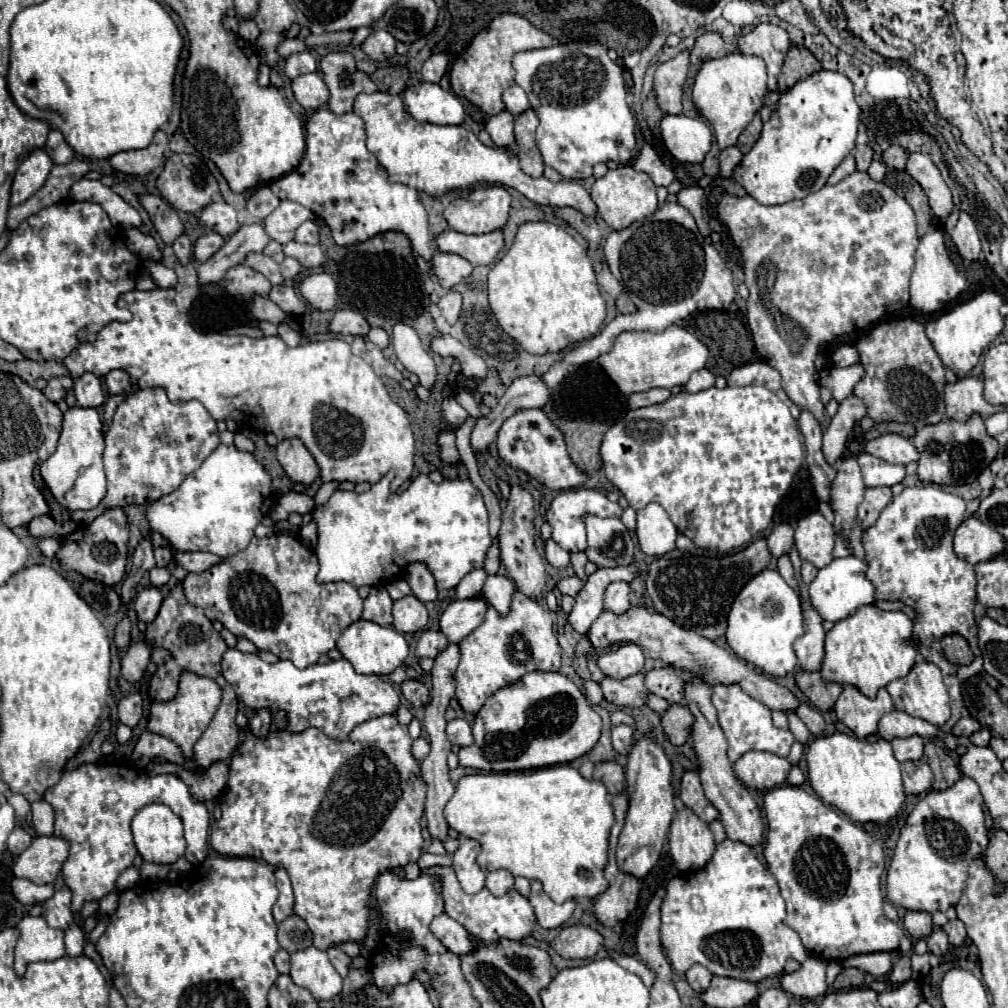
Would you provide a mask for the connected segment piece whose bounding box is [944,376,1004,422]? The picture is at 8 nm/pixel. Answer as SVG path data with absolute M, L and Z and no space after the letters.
M966 376L956 380L954 384L944 386L944 404L946 404L946 416L958 422L964 422L970 418L970 414L978 412L982 418L988 418L990 414L1004 410L998 406L992 406L982 396L982 378Z

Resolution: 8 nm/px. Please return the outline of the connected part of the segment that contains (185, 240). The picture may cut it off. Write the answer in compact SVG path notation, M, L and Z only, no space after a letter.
M182 234L182 236L172 244L172 248L174 248L174 254L176 254L178 262L180 262L182 266L186 266L186 264L190 262L190 258L192 258L192 244L190 244L190 238L188 238L186 234Z

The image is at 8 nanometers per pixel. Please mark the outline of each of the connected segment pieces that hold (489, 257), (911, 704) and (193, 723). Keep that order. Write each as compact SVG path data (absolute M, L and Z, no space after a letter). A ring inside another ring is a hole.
M448 230L448 232L442 232L436 242L438 242L438 250L464 256L474 266L480 266L480 264L494 262L494 258L504 246L504 234L502 230L494 230L480 236L468 236L468 234Z
M920 660L914 664L914 668L908 672L908 676L898 678L894 682L888 684L888 692L892 696L892 702L896 706L896 710L902 710L914 718L922 718L934 726L942 726L948 718L950 718L950 698L948 698L948 690L942 682L942 674L940 668Z
M184 672L184 678L186 678L186 684L180 684L180 692L178 692L176 700L152 704L146 728L154 734L160 734L164 738L174 740L182 748L182 752L186 756L190 756L196 740L206 730L206 726L210 724L210 720L212 720L212 716L220 704L220 688L214 680L196 676L192 672Z

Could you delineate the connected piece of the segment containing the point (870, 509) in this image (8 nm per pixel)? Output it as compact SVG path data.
M888 486L868 488L866 494L864 494L862 504L858 506L858 520L860 520L862 528L870 528L870 526L878 520L882 508L884 508L890 500L892 500L892 490L890 490Z

